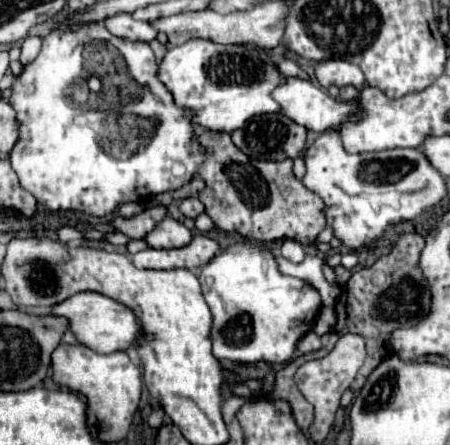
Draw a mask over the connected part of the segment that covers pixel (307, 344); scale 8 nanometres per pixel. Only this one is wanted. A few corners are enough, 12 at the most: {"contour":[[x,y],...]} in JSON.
{"contour":[[312,330],[298,342],[302,354],[322,348],[320,336]]}

